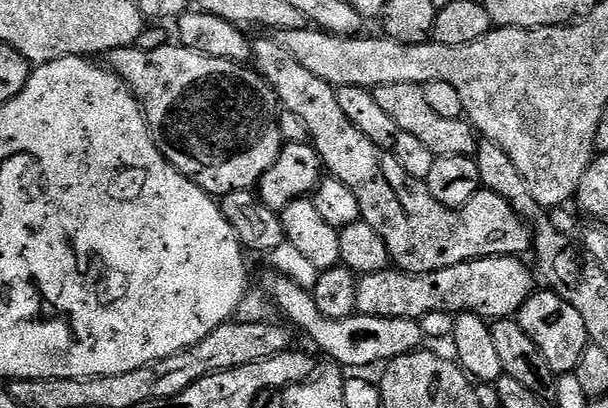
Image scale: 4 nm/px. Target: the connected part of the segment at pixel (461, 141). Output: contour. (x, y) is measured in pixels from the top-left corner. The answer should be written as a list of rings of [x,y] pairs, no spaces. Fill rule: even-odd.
[[[381,84],[373,90],[377,104],[397,124],[402,133],[417,136],[433,152],[436,158],[441,156],[474,155],[477,145],[477,131],[466,117],[445,120],[445,116],[437,116],[433,107],[425,101],[425,92],[417,84]]]

